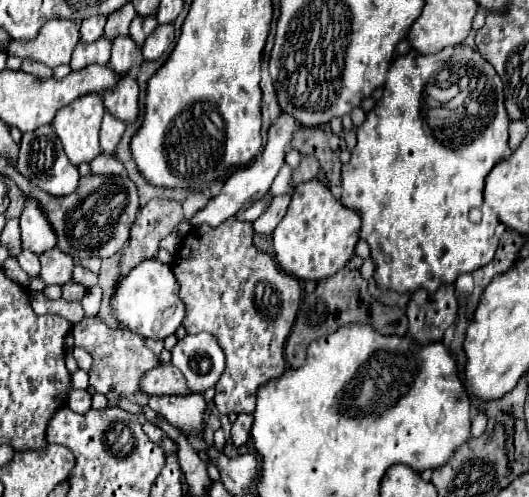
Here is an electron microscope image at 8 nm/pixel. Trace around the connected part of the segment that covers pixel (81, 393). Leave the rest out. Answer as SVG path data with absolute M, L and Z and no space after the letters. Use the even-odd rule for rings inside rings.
M72 390L68 396L68 408L74 412L88 412L92 408L92 394L88 390Z

